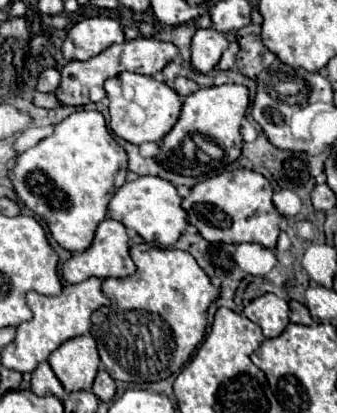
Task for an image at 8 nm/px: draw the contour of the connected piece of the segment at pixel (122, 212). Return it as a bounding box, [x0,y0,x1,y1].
[109,175,189,247]

